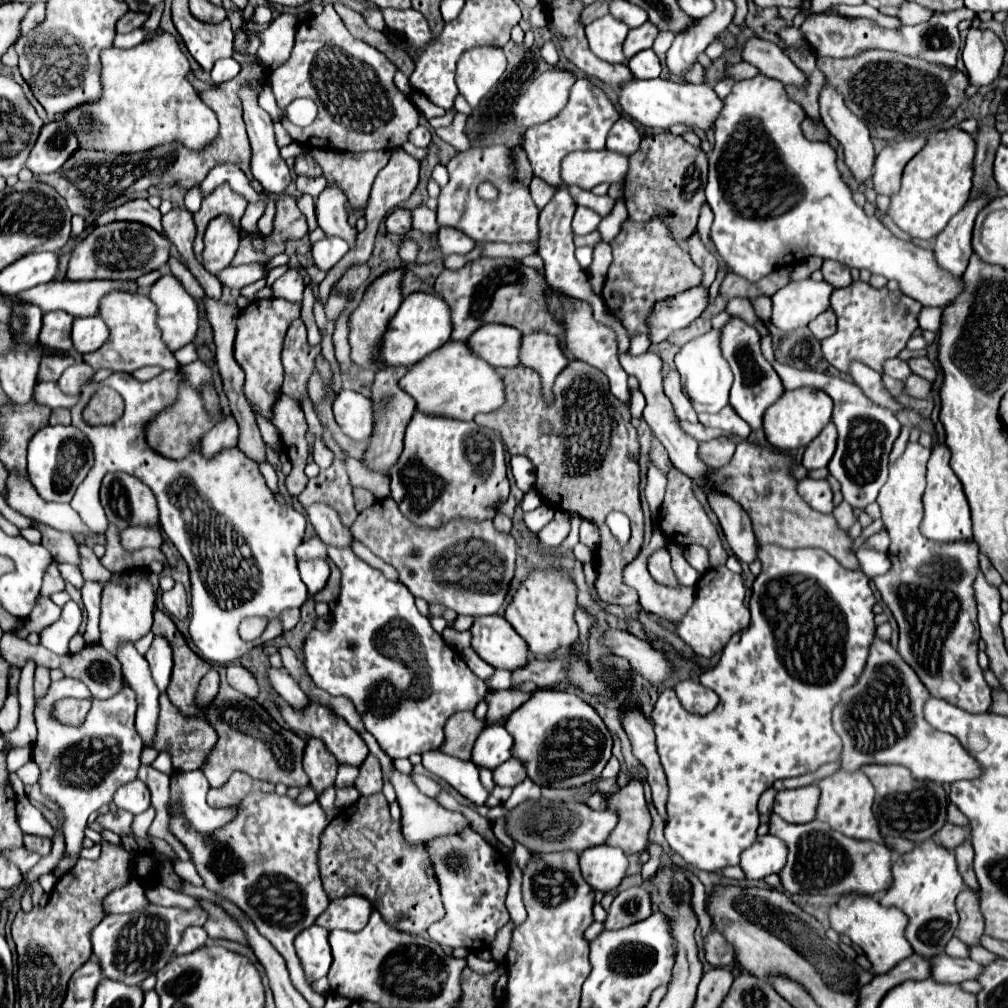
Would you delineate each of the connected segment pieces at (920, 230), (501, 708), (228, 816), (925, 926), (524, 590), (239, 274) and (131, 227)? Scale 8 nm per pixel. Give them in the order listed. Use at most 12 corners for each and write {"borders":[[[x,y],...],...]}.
{"borders":[[[929,134],[889,216],[931,240],[971,192],[975,140]],[[493,690],[485,696],[487,720],[507,718],[529,692]],[[201,770],[171,776],[169,812],[201,834],[227,826],[237,808],[211,808]],[[927,840],[893,864],[879,904],[909,918],[915,954],[939,956],[965,888],[955,856]],[[531,570],[505,610],[533,654],[577,638],[577,586]],[[263,264],[229,266],[217,280],[245,288],[263,278]],[[139,222],[93,228],[69,280],[137,280],[169,260],[169,240]]]}

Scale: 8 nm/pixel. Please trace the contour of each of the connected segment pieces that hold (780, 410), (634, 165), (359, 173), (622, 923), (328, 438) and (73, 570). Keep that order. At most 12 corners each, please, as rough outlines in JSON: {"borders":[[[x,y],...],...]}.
{"borders":[[[817,388],[785,390],[763,414],[773,448],[805,448],[831,420]],[[647,136],[629,156],[635,222],[671,212],[675,240],[697,228],[707,154],[681,136]],[[319,150],[331,176],[363,210],[377,172],[391,152]],[[631,886],[615,896],[605,930],[651,916],[649,888]],[[327,428],[325,444],[335,454],[331,468],[311,478],[297,496],[301,506],[325,502],[345,526],[357,518],[347,454]],[[59,564],[63,580],[71,580],[77,588],[83,586],[83,576],[77,566]]]}

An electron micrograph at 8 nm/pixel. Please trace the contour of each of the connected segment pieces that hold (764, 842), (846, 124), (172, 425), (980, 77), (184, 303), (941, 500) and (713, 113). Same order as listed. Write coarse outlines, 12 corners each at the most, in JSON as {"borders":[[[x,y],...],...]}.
{"borders":[[[767,834],[743,850],[739,866],[761,880],[787,862],[783,840]],[[823,86],[821,120],[859,184],[873,176],[867,124]],[[203,362],[183,366],[179,402],[147,426],[159,454],[185,458],[221,414],[205,412],[197,392],[211,380]],[[971,28],[963,48],[971,84],[991,84],[1005,46],[995,32]],[[165,274],[151,286],[157,326],[177,350],[197,334],[199,310],[183,284]],[[933,444],[921,532],[937,542],[973,538],[969,504]],[[633,78],[621,108],[639,124],[711,130],[723,100],[707,84]]]}

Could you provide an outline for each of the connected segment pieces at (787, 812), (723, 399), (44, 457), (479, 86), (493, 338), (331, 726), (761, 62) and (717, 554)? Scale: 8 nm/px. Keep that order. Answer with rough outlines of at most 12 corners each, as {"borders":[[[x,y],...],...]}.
{"borders":[[[815,784],[777,792],[773,812],[793,824],[815,820]],[[721,330],[689,340],[675,354],[695,412],[729,404],[731,368]],[[45,426],[29,442],[29,480],[69,502],[93,466],[75,426]],[[475,46],[457,62],[457,88],[471,108],[497,84],[499,46]],[[483,324],[465,344],[491,366],[511,368],[521,332]],[[311,702],[281,708],[289,730],[321,738],[345,764],[359,766],[369,748],[341,716]],[[747,38],[741,58],[783,84],[805,74],[771,40]],[[669,472],[661,528],[707,548],[711,566],[727,552],[693,494],[691,478]]]}

